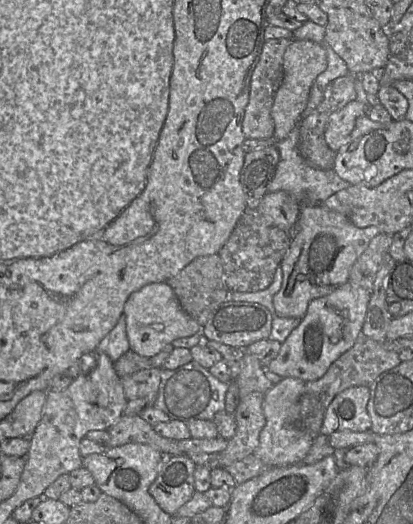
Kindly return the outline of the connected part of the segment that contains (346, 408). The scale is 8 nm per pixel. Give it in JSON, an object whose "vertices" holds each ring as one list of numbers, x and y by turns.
{"vertices":[[354,386,338,393,325,411,320,434,329,436,335,431,370,430,371,419,367,412,369,397,368,386]]}

